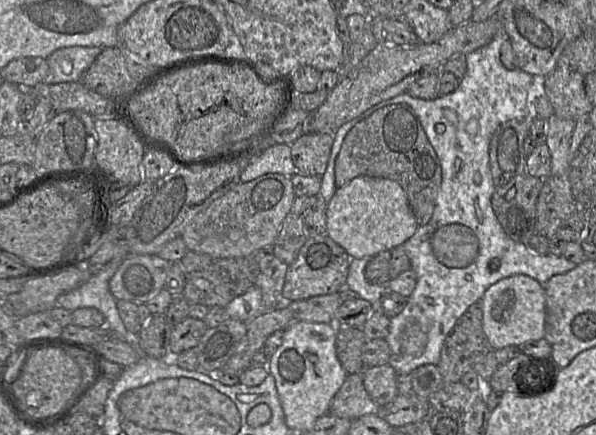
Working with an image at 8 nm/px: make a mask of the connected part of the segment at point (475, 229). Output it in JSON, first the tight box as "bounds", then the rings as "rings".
{"bounds":[331,27,577,374],"rings":[[[503,27],[499,28],[492,40],[466,56],[467,70],[458,87],[447,95],[433,100],[424,100],[400,94],[384,100],[364,111],[361,115],[339,127],[333,134],[331,151],[340,151],[347,133],[359,122],[375,111],[394,104],[407,104],[419,118],[421,125],[434,148],[442,169],[442,181],[436,198],[436,205],[427,224],[418,226],[416,232],[401,246],[416,274],[416,286],[408,297],[403,311],[391,318],[390,331],[386,337],[391,349],[389,365],[397,373],[411,374],[425,364],[437,366],[444,340],[457,320],[473,303],[482,300],[485,291],[501,279],[523,274],[545,284],[551,277],[574,269],[577,264],[564,256],[539,255],[531,252],[523,243],[510,239],[502,229],[492,208],[491,198],[495,190],[490,168],[490,140],[499,125],[512,119],[526,117],[526,99],[533,76],[522,70],[509,70],[500,61],[500,48],[508,39]]]}

